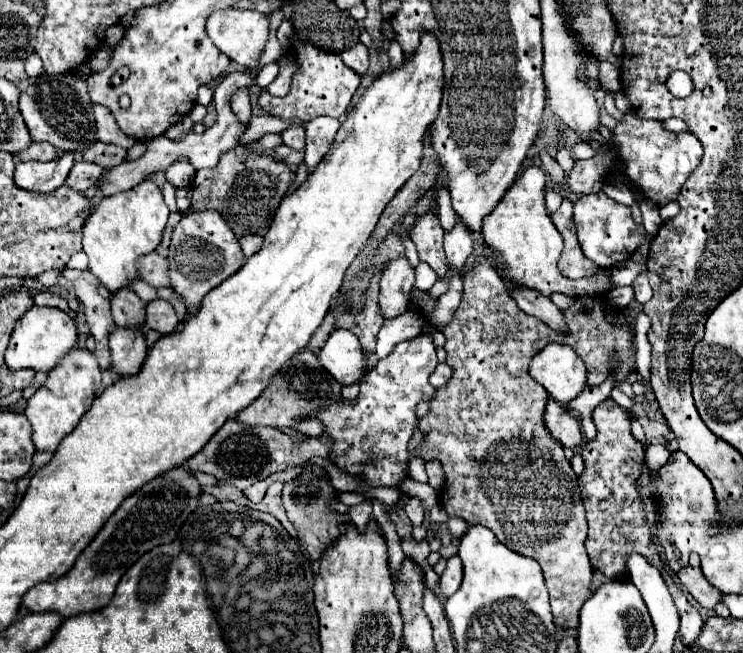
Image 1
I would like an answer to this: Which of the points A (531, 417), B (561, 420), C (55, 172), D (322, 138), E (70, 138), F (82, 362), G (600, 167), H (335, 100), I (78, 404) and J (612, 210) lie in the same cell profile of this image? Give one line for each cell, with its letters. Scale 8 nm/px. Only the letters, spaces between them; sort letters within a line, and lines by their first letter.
A
B
C
D
E
F I
G
H
J

